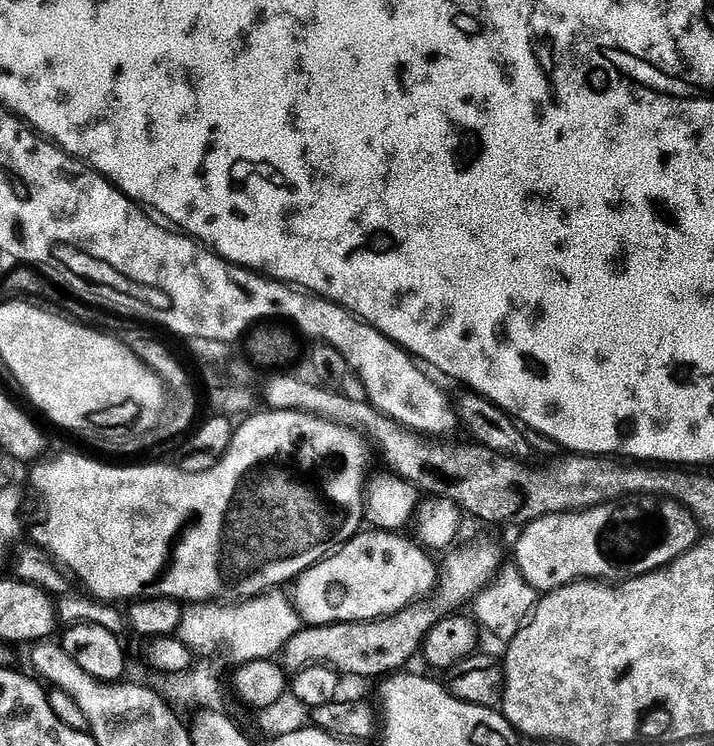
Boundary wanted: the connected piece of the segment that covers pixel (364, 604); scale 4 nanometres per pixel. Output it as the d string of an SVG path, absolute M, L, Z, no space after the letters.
M361 530L330 558L296 577L294 605L303 623L319 626L378 620L409 607L417 597L427 597L438 583L437 565L428 561L429 553L419 543L411 544L402 537L395 531Z

